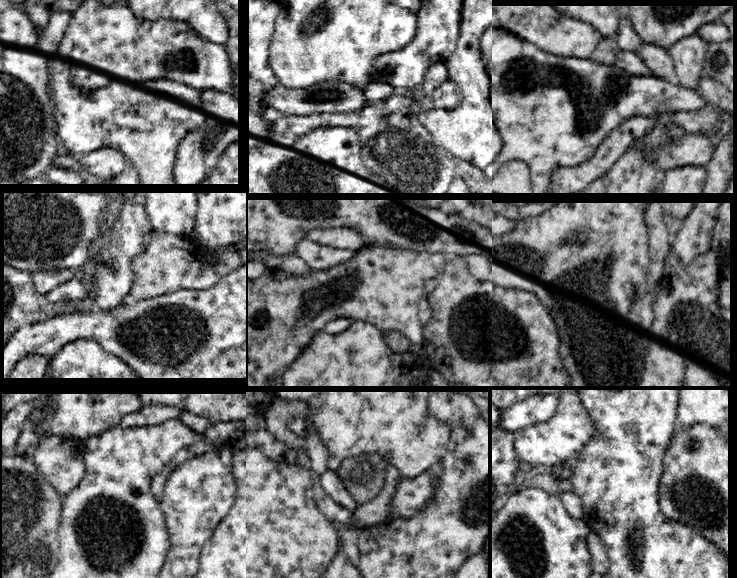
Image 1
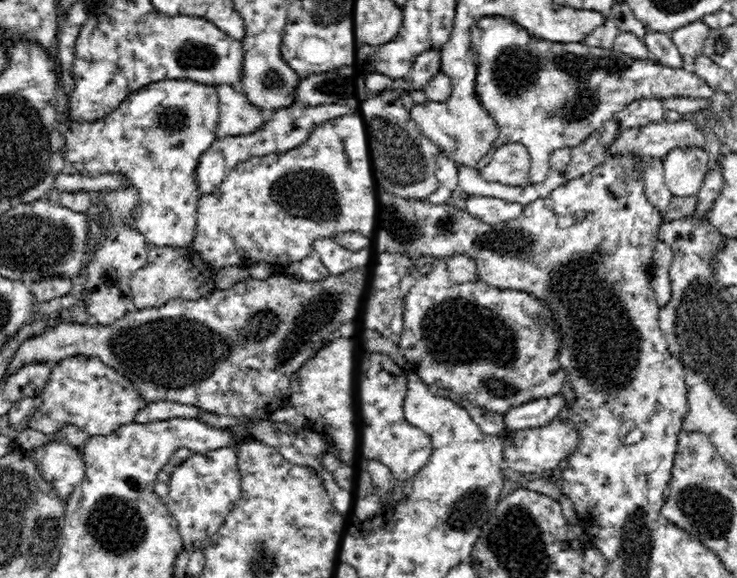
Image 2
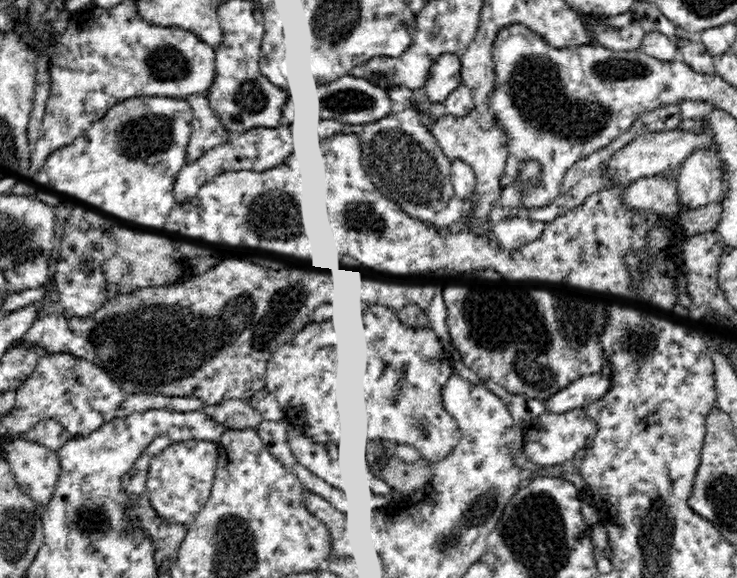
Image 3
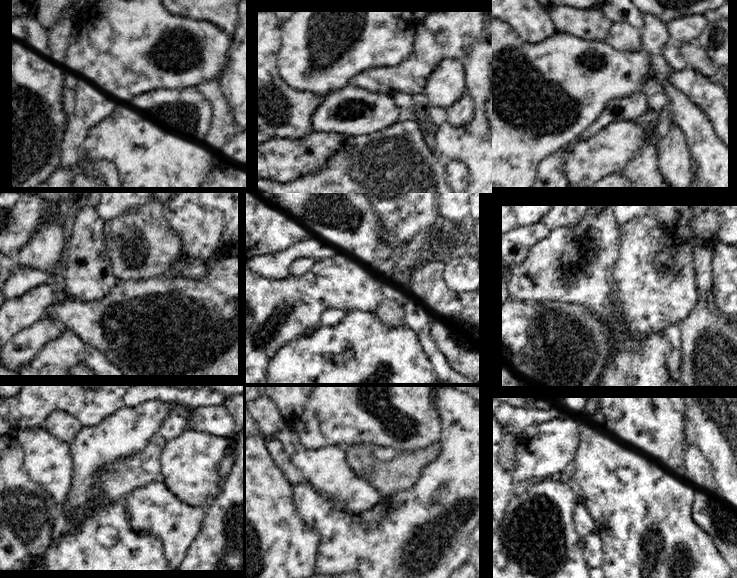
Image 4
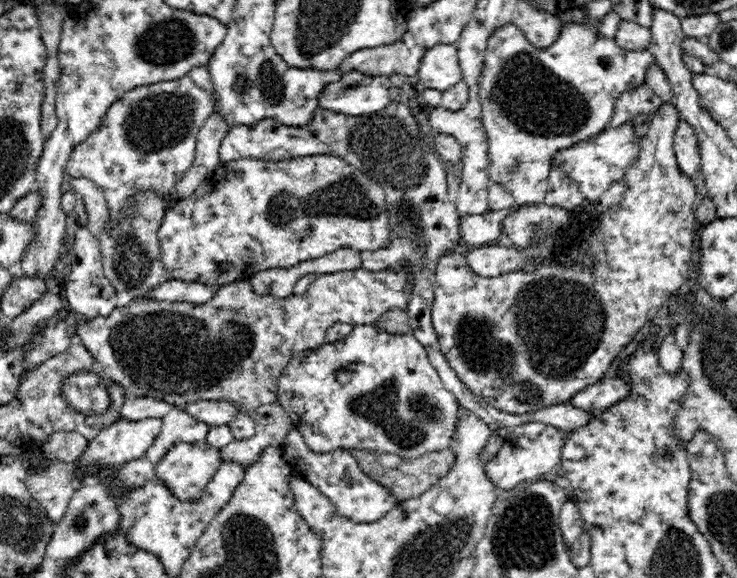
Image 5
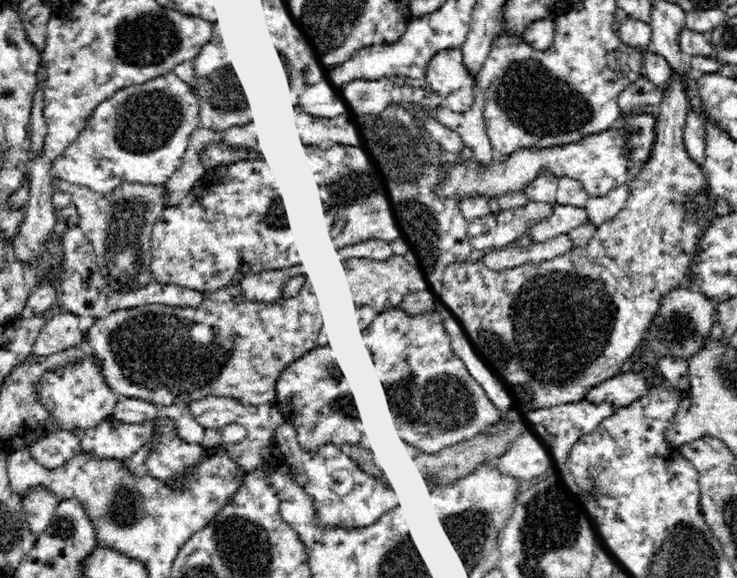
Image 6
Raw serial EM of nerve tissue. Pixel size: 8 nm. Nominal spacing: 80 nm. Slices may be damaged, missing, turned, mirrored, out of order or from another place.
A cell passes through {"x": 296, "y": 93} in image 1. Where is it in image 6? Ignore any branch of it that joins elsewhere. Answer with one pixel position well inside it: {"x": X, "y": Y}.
{"x": 367, "y": 96}

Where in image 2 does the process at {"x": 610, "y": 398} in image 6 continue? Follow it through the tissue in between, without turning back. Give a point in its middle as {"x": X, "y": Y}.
{"x": 536, "y": 414}

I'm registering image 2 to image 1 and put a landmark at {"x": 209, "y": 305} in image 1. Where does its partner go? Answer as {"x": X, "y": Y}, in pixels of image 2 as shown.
{"x": 213, "y": 321}

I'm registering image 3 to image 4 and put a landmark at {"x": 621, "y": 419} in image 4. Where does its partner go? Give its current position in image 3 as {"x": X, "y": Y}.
{"x": 648, "y": 373}

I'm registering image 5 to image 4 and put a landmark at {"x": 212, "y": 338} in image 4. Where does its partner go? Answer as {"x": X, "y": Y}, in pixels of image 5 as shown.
{"x": 214, "y": 358}

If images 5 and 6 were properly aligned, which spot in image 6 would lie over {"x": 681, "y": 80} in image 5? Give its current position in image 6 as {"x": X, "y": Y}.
{"x": 685, "y": 79}

